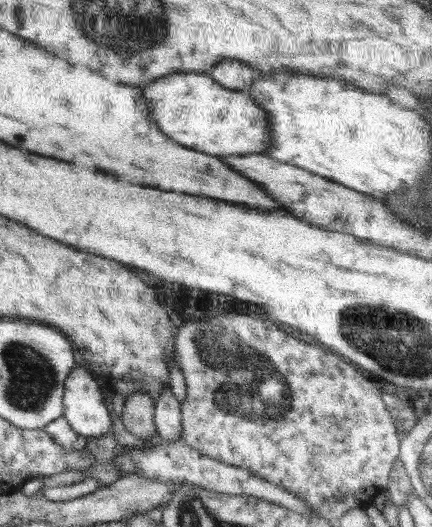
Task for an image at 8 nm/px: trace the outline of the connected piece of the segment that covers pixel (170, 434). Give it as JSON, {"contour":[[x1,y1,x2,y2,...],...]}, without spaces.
{"contour":[[165,387,154,402,154,424,162,441,174,442,181,438,181,416,178,399,172,389]]}

